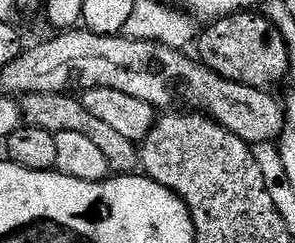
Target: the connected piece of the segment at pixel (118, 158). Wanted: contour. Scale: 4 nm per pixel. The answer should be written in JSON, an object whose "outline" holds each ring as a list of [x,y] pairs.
{"outline":[[[34,93],[19,100],[23,122],[30,127],[46,129],[56,136],[58,133],[82,133],[103,153],[108,162],[109,172],[116,175],[133,174],[140,167],[140,153],[137,144],[126,141],[111,125],[104,124],[86,110],[83,102],[75,94]]]}

